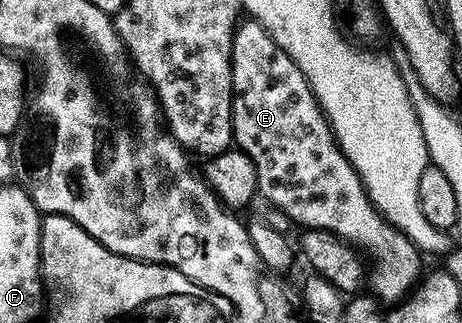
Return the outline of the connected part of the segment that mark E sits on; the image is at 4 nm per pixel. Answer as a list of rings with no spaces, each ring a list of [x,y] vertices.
[[[252,17],[246,20],[246,23],[245,20],[238,22],[233,32],[233,142],[244,155],[251,157],[255,165],[260,198],[268,206],[281,210],[290,224],[298,223],[298,228],[314,227],[320,231],[330,231],[346,243],[363,249],[364,254],[371,260],[367,271],[368,290],[382,304],[400,304],[418,286],[422,278],[422,252],[418,251],[415,244],[400,229],[377,211],[361,175],[341,152],[329,118],[325,116],[311,85],[303,77],[303,69],[299,69],[299,65],[295,65],[295,61],[287,57],[287,53],[283,53],[283,49],[265,32],[261,23]]]

